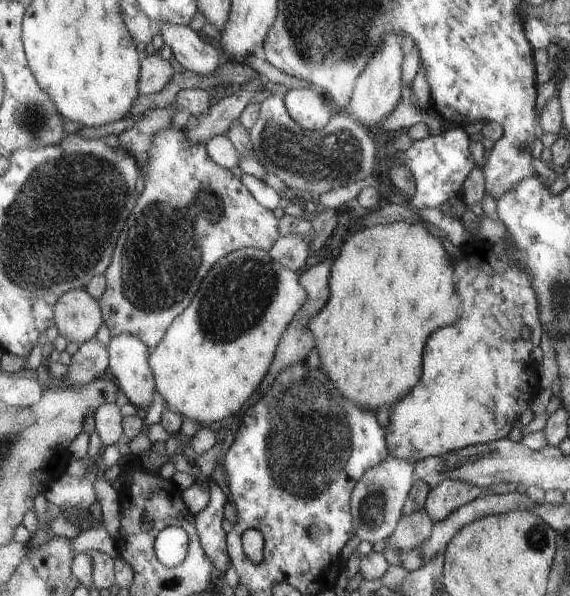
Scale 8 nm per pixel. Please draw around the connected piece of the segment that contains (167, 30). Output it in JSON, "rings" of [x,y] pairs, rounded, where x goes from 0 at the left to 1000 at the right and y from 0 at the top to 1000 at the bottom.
{"rings":[[[277,37],[272,50],[284,59],[288,72],[304,87],[304,96],[323,116],[351,126],[368,126],[389,109],[391,97],[382,82],[354,67],[332,42]]]}

